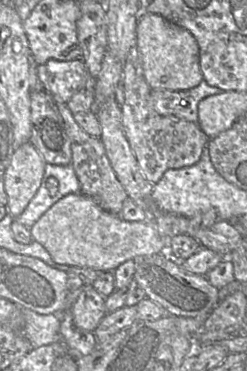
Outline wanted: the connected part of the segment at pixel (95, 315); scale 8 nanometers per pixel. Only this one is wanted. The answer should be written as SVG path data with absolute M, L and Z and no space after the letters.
M84 287L71 307L74 327L94 332L107 314L105 298L93 287Z

